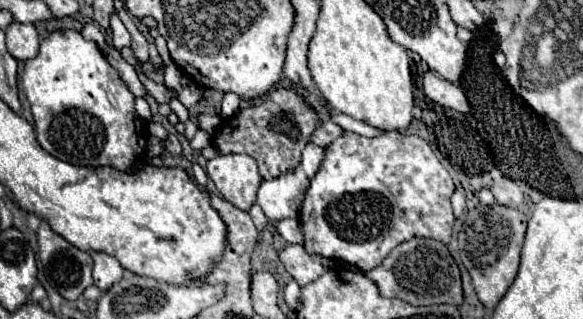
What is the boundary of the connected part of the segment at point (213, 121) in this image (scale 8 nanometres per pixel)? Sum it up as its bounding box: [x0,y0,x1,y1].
[198,113,222,137]

